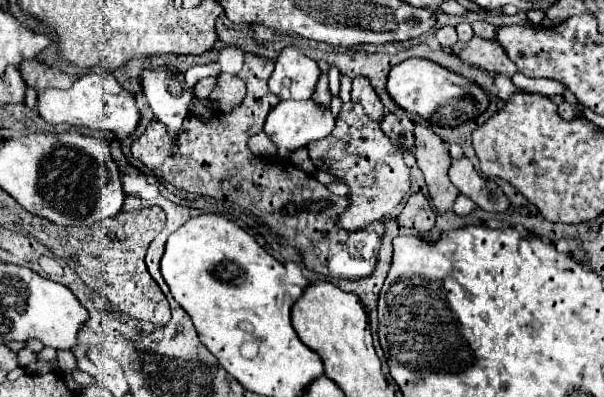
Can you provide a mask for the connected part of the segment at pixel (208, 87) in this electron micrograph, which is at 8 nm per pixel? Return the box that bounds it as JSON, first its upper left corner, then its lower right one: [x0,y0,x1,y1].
[195,76,217,98]

